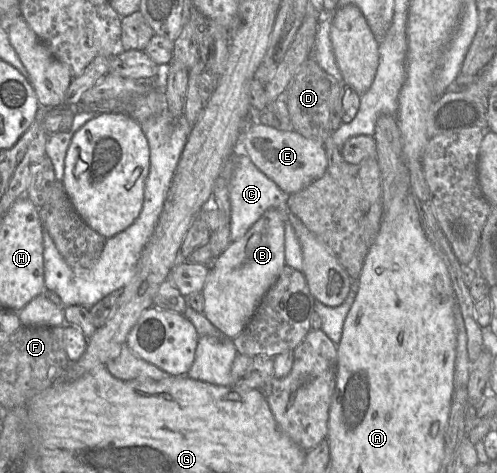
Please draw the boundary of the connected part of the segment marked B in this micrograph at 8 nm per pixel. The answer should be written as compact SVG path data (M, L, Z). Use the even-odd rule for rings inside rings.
M269 209L242 238L232 241L210 265L209 274L201 291L204 297L203 314L225 337L234 339L244 330L263 297L276 282L285 266L284 242L285 227L282 214L276 209Z

